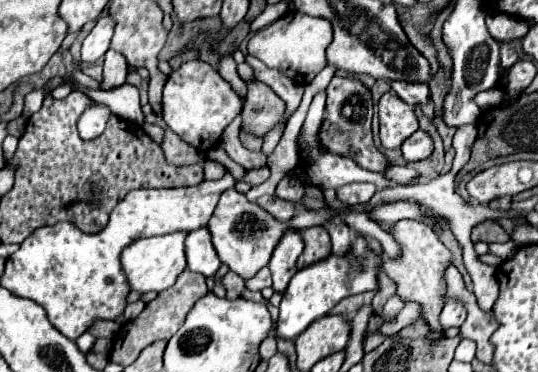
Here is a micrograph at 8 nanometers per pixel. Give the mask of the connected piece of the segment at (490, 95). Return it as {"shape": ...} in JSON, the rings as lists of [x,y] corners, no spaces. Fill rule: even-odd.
{"shape":[[[495,86],[495,88],[491,88],[491,90],[485,90],[485,92],[479,92],[479,94],[475,96],[475,104],[477,104],[479,108],[497,106],[501,100],[503,100],[503,88],[499,88],[499,86]]]}

